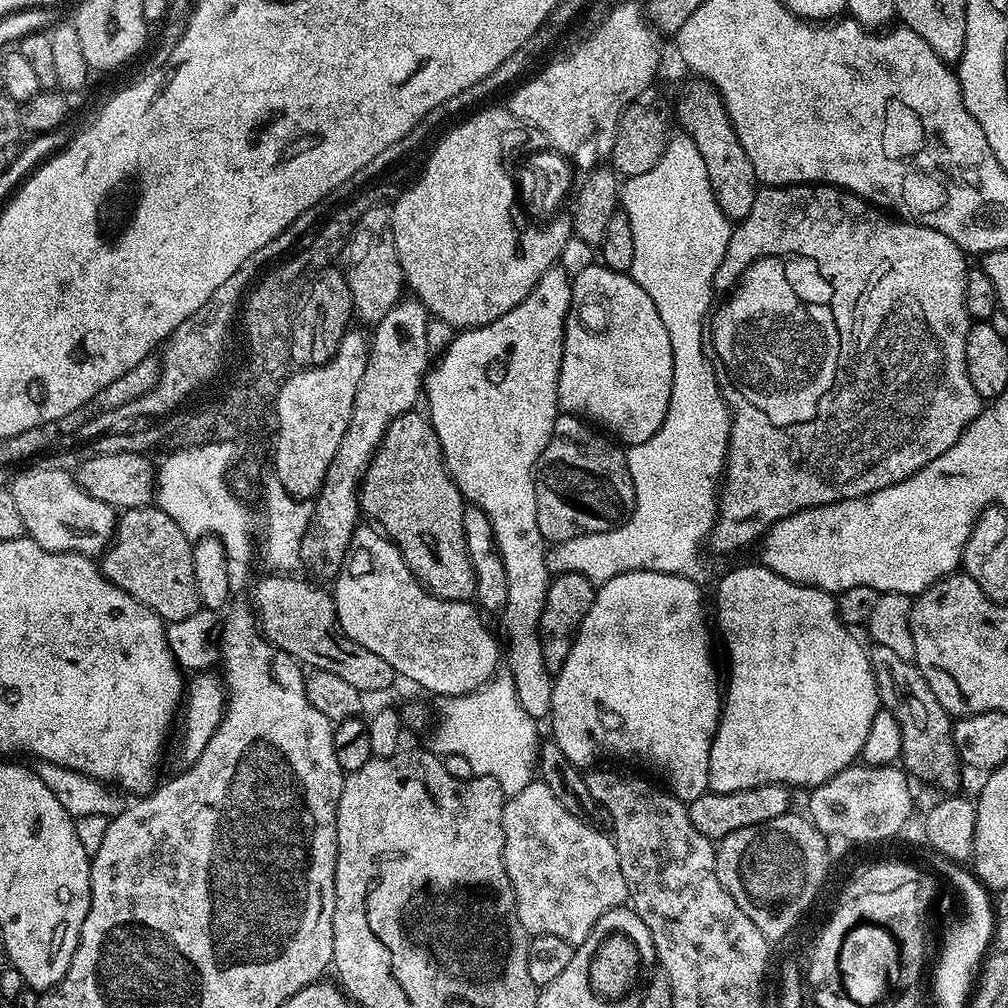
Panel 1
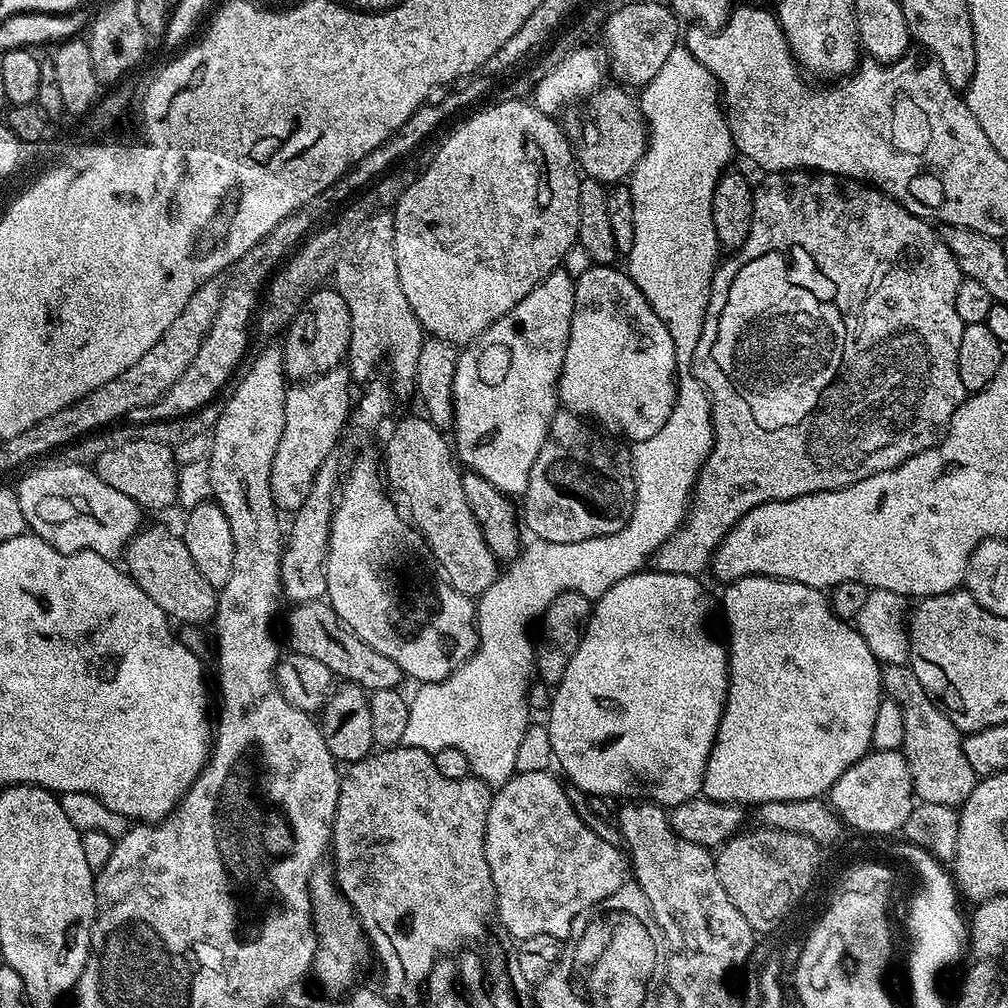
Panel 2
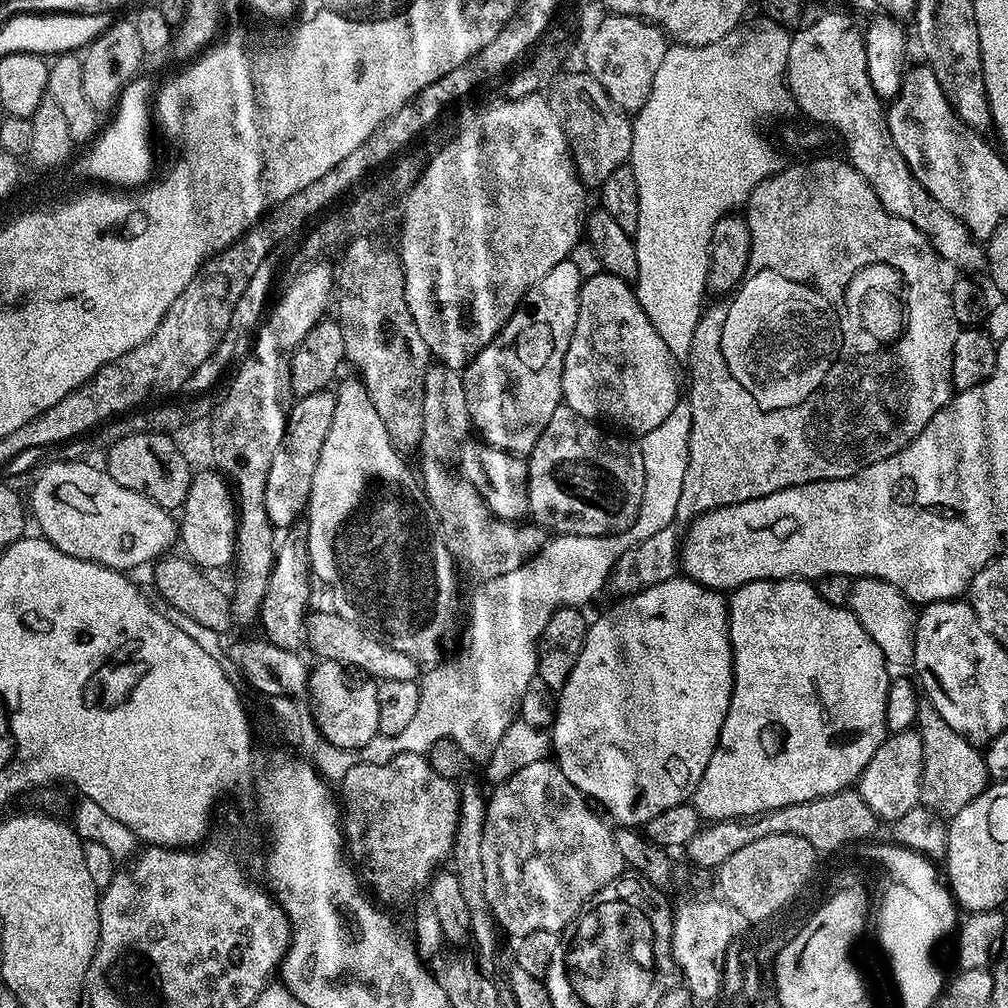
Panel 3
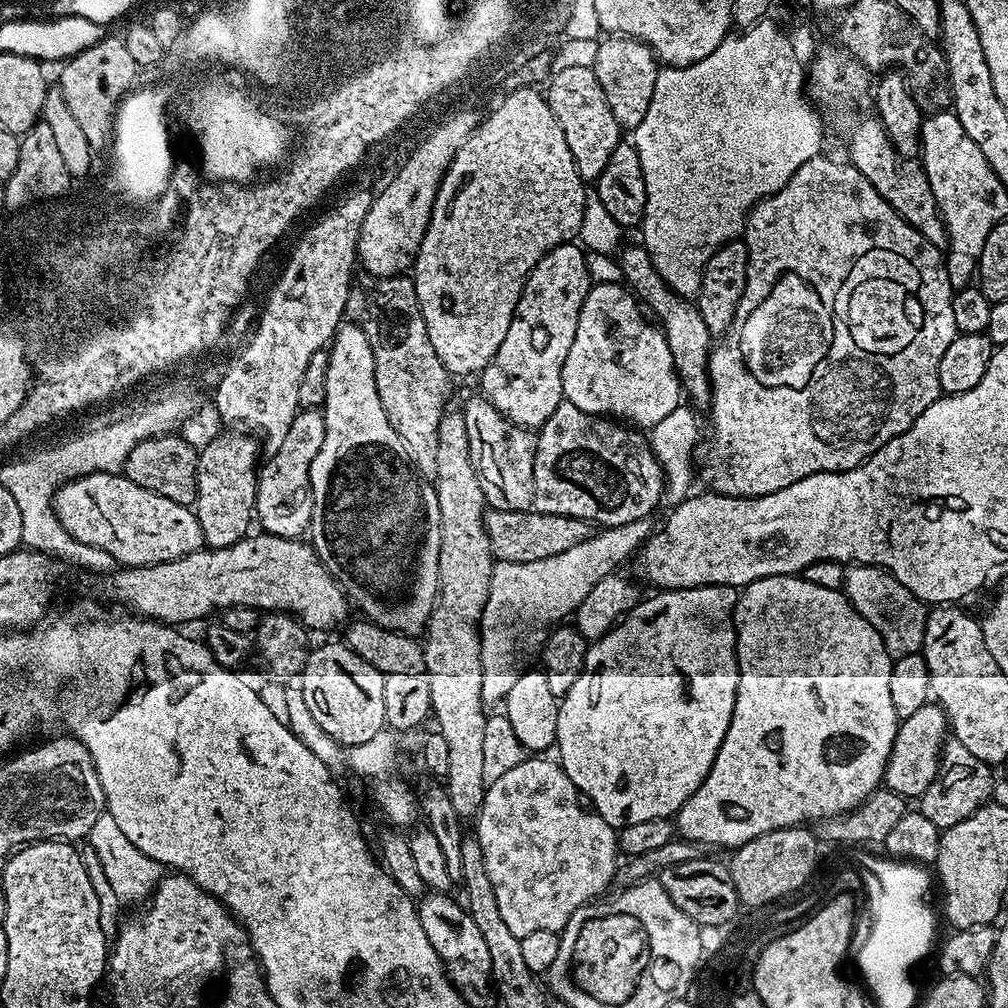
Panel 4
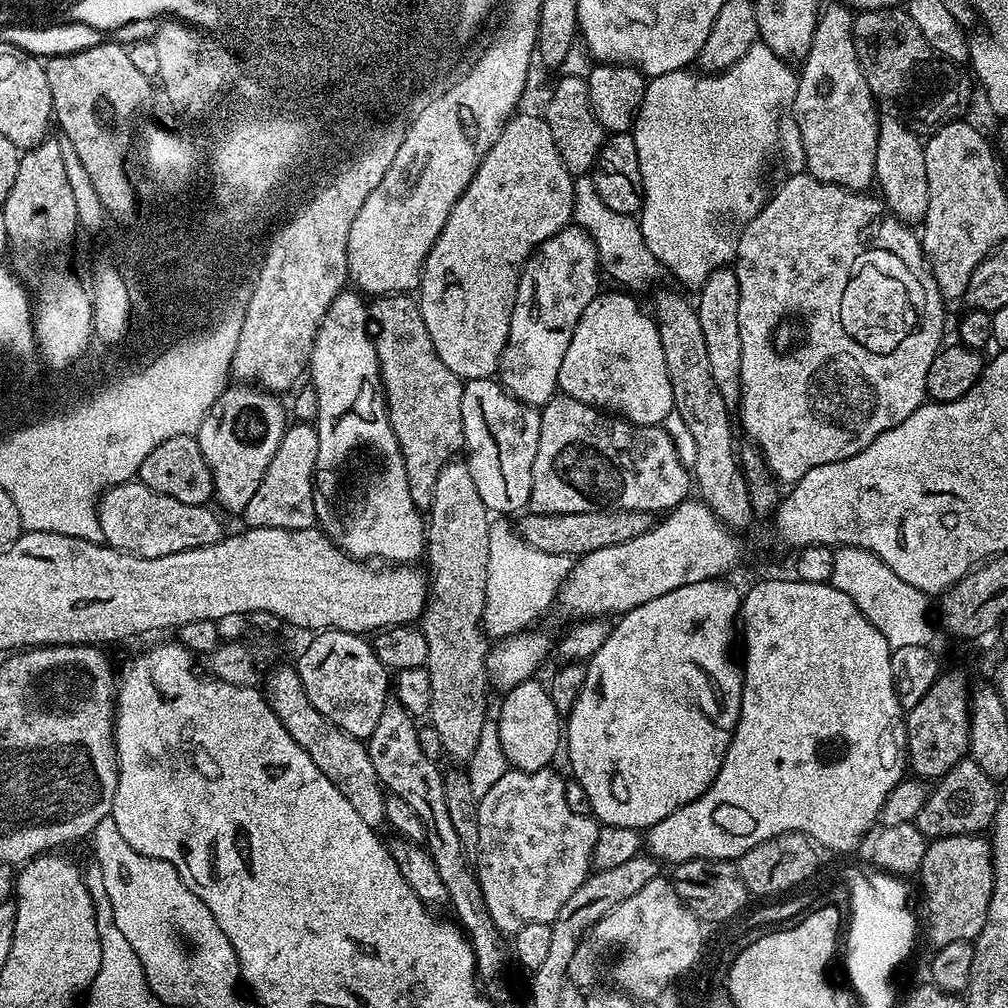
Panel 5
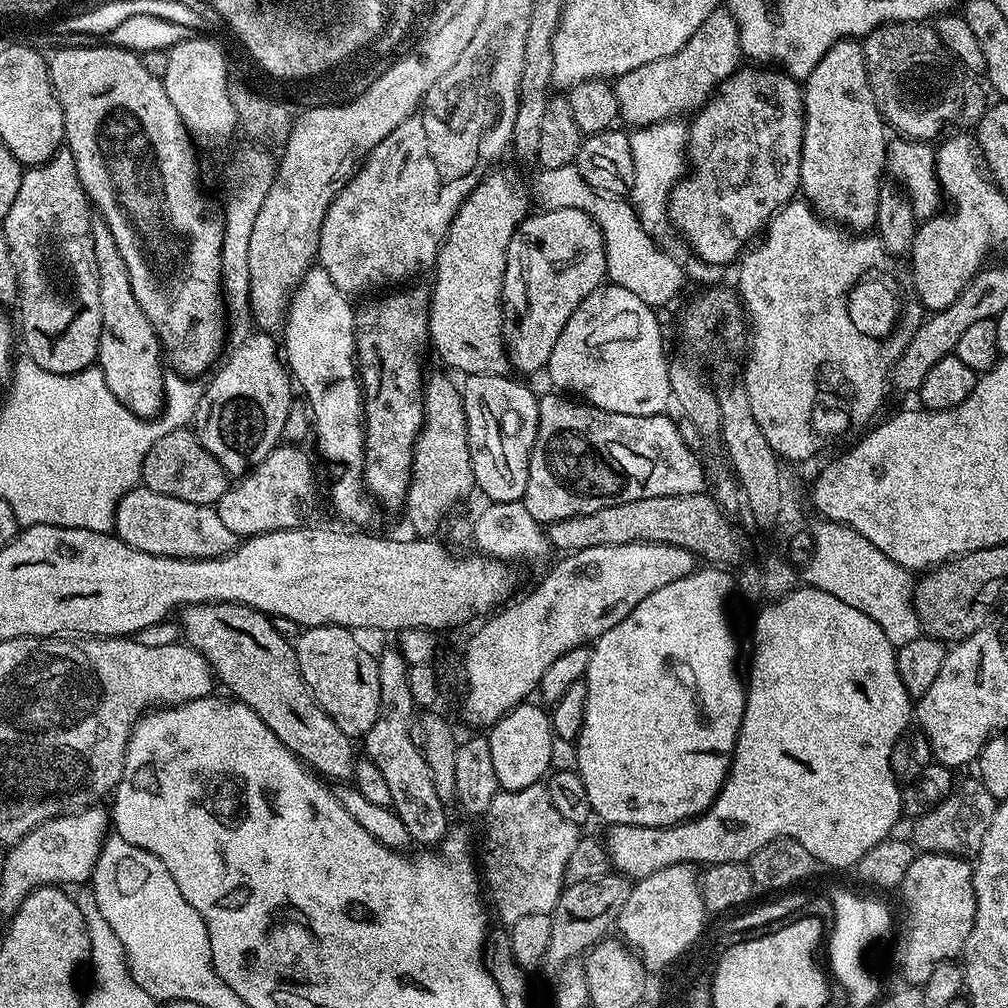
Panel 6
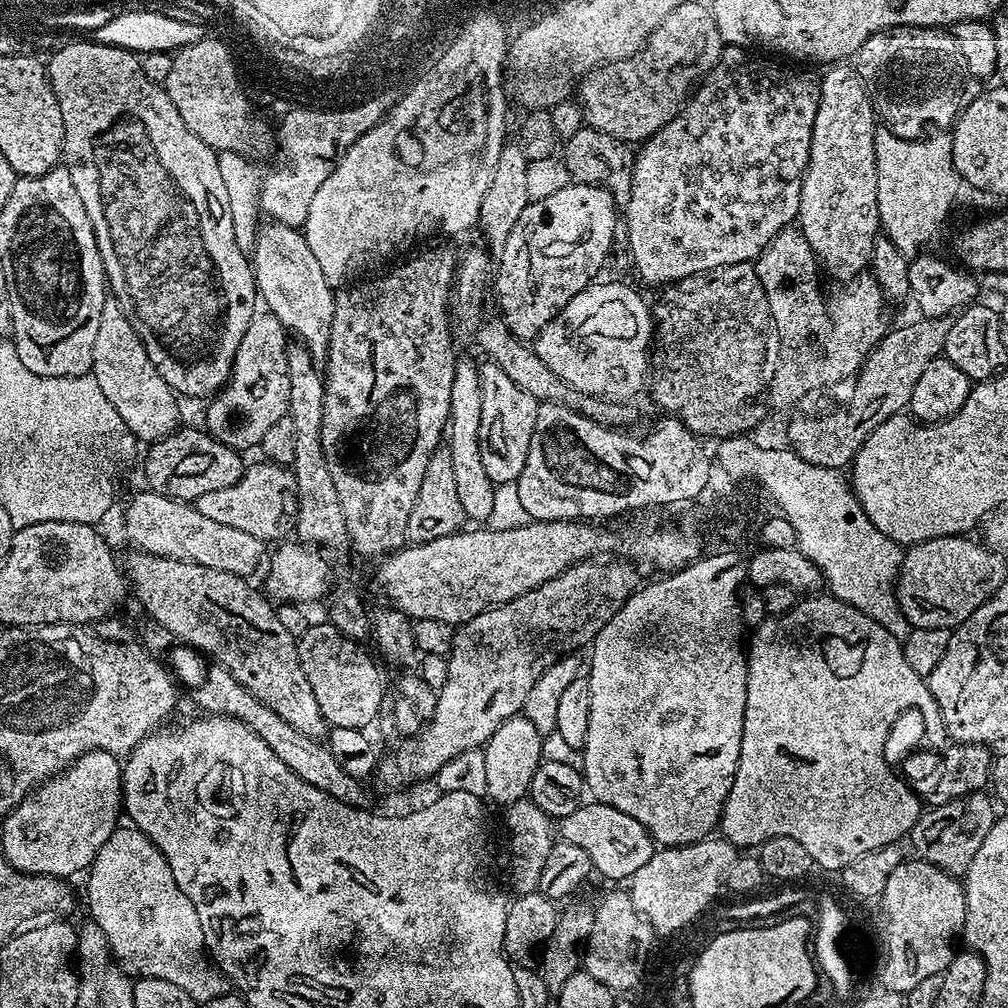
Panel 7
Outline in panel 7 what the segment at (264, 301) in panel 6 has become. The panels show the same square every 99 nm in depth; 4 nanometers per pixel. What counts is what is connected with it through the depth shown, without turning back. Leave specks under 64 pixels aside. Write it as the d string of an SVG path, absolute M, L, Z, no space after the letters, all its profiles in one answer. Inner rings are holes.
M308 107L303 109L300 123L291 122L286 127L283 134L287 149L285 165L281 168L273 167L272 174L263 177L259 201L259 209L268 215L265 217L269 221L285 224L291 228L300 228L306 222L310 201L314 198L314 194L318 194L318 186L326 182L341 149L354 143L359 136L372 128L362 124L360 114L354 112L344 112L343 115L321 115L320 110L314 111Z

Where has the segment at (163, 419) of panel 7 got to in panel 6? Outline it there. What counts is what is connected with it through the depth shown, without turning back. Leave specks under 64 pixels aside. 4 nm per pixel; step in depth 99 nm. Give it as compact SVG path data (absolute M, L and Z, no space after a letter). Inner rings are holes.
M93 219L92 237L94 262L98 266L100 275L98 294L102 302L99 370L106 378L106 384L110 386L114 398L118 398L118 402L122 402L131 412L137 412L139 416L145 418L159 416L164 406L166 375L166 368L162 363L160 337L156 335L154 326L146 318L146 314L142 314L142 306L138 306L138 298L134 298L126 262L122 262L122 254L118 254L118 242L114 242L114 234L110 234L110 226L106 226L106 222L102 219Z

